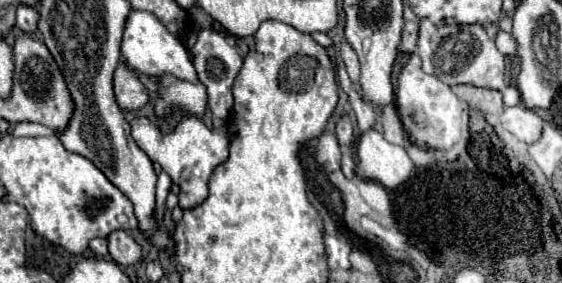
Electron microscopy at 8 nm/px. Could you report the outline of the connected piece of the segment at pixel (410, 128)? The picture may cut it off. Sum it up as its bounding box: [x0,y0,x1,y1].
[395,53,463,149]

